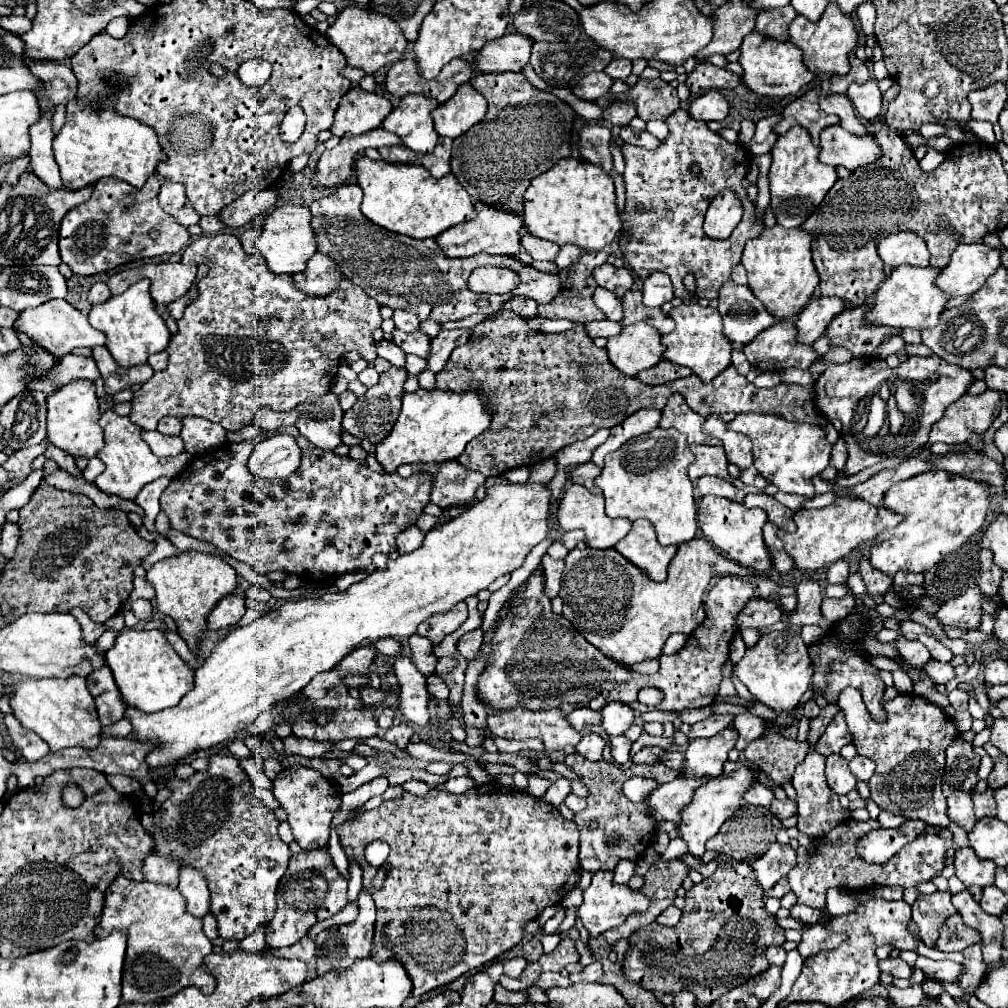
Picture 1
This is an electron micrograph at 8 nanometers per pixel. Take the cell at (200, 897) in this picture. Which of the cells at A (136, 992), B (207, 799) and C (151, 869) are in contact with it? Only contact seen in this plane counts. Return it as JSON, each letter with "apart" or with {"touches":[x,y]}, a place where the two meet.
{"A":{"touches":[186,906]},"B":{"touches":[205,880]},"C":{"touches":[179,875]}}

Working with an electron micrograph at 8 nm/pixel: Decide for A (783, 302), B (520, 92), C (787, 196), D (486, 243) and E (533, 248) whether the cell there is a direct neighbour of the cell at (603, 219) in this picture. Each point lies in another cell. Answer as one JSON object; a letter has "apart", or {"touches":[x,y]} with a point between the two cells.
{"A":"apart","B":{"touches":[538,175]},"C":"apart","D":{"touches":[522,223]},"E":{"touches":[542,238]}}

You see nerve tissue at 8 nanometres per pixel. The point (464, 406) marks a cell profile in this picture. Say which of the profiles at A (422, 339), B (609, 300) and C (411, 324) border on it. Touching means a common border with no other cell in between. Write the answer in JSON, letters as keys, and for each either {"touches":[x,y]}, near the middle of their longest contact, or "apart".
{"A":"apart","B":"apart","C":"apart"}

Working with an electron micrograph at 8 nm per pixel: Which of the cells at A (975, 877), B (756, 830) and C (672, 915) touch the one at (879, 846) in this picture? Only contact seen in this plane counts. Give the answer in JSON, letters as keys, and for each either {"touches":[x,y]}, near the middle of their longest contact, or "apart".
{"A":"apart","B":"apart","C":"apart"}

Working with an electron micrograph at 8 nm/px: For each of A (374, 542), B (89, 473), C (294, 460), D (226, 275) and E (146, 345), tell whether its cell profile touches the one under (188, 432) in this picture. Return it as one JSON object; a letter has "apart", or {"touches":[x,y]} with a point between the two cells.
{"A":{"touches":[210,450]},"B":"apart","C":"apart","D":{"touches":[206,419]},"E":"apart"}

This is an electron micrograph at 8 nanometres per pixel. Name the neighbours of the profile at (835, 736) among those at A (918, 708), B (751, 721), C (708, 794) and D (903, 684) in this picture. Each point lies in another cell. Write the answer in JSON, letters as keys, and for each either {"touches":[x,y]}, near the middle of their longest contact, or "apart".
{"A":{"touches":[847,725]},"B":"apart","C":"apart","D":"apart"}

